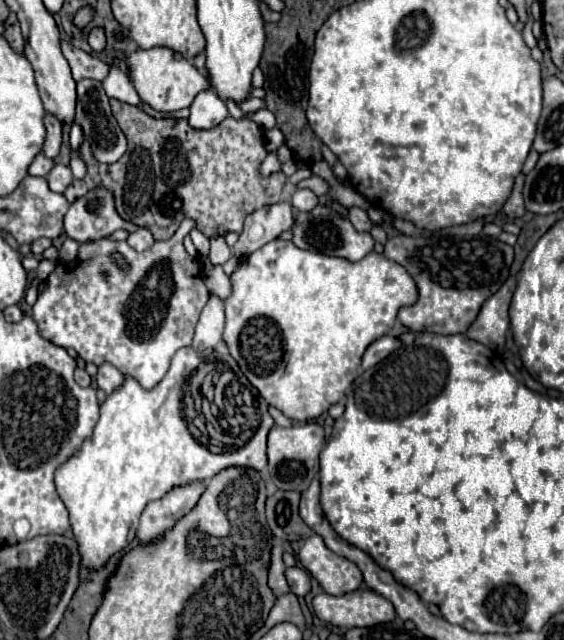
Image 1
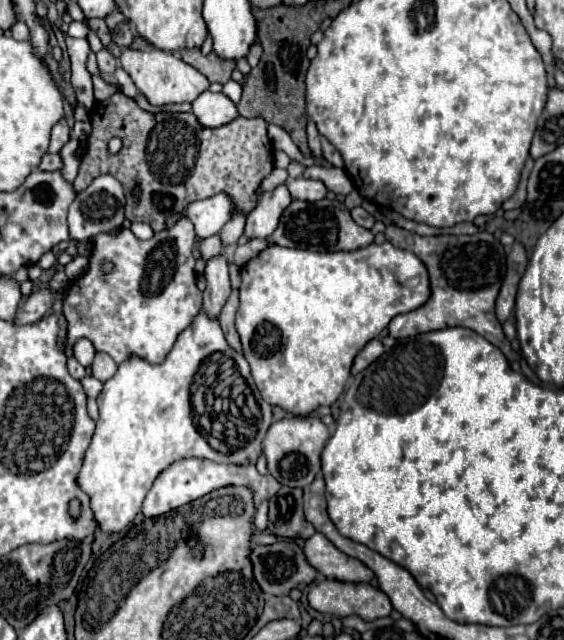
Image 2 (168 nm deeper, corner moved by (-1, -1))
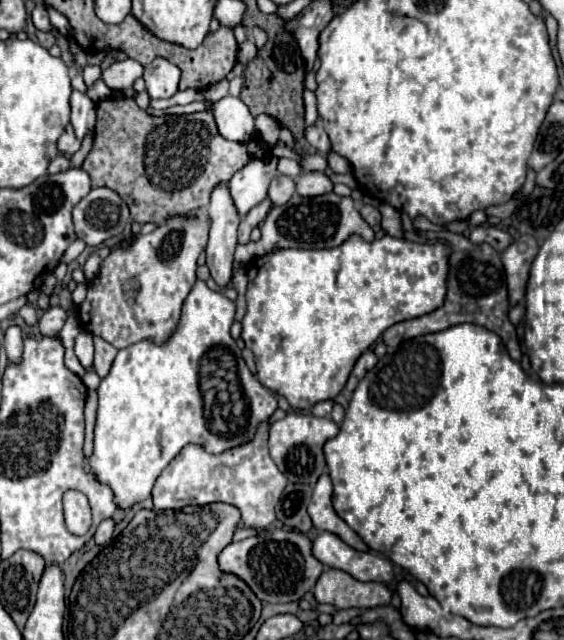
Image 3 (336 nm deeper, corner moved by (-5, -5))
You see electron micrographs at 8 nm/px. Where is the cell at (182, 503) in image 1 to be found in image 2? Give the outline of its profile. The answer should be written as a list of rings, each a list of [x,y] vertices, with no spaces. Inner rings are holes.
[[[191,457],[191,459],[181,459],[181,461],[175,461],[171,467],[167,467],[159,477],[157,481],[153,483],[153,487],[149,489],[145,501],[143,501],[143,517],[155,517],[155,515],[165,515],[173,509],[179,509],[181,505],[185,503],[191,503],[219,487],[225,487],[225,485],[245,485],[253,491],[255,495],[255,505],[259,505],[263,499],[269,499],[273,497],[277,491],[279,491],[279,483],[271,477],[271,475],[259,475],[255,465],[249,465],[249,467],[237,467],[237,465],[221,465],[221,463],[213,463],[213,461],[207,461],[207,459],[197,459],[197,457]]]

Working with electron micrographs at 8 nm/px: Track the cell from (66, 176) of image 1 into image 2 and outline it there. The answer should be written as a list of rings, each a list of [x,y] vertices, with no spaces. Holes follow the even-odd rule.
[[[70,139],[65,145],[65,149],[61,151],[61,159],[63,159],[63,167],[61,167],[61,175],[67,181],[73,181],[77,177],[77,169],[79,169],[79,159],[75,157],[75,151],[79,145],[76,139]]]

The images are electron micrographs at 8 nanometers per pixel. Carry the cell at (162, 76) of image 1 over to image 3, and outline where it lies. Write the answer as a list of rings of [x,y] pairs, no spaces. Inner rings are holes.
[[[155,57],[145,67],[145,73],[143,73],[147,93],[151,95],[151,99],[173,97],[177,93],[179,75],[181,75],[181,71],[177,69],[177,65],[173,65],[171,61],[167,61],[163,57]]]

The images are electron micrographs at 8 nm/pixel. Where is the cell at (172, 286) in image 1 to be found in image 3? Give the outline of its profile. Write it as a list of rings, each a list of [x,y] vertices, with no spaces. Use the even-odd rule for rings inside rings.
[[[193,211],[187,215],[169,217],[165,223],[157,225],[155,231],[149,235],[135,239],[129,251],[111,249],[107,259],[101,263],[97,277],[87,289],[87,299],[79,305],[79,321],[81,327],[97,337],[103,337],[117,349],[125,349],[141,339],[153,339],[155,343],[167,341],[167,337],[175,331],[175,325],[181,315],[181,305],[189,295],[193,283],[197,281],[197,257],[207,245],[209,233],[209,219],[205,211]]]

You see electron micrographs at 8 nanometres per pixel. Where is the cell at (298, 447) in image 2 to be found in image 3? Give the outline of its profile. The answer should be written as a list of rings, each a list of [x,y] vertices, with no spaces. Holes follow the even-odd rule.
[[[289,411],[283,419],[275,421],[269,431],[269,453],[279,471],[287,477],[291,483],[307,483],[315,485],[317,479],[325,471],[325,457],[323,457],[323,445],[327,439],[335,437],[339,433],[339,427],[333,419],[327,417],[315,417],[311,413],[303,411]]]

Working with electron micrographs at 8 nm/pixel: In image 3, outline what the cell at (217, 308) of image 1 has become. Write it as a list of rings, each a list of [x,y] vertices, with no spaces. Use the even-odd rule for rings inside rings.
[[[221,183],[211,193],[209,203],[209,243],[207,243],[207,267],[217,285],[225,287],[233,273],[233,253],[237,247],[239,213],[233,205],[227,183]]]

